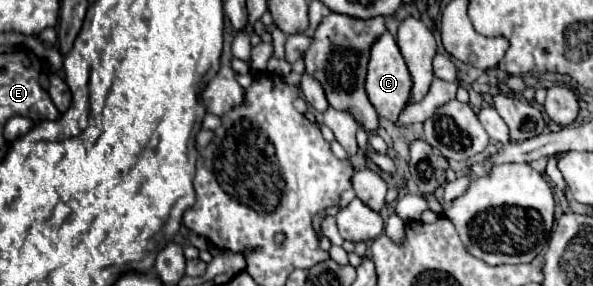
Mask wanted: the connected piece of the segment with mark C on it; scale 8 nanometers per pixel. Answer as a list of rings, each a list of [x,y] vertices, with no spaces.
[[[385,31],[381,35],[381,39],[371,47],[371,59],[369,59],[369,71],[367,71],[365,87],[367,87],[369,101],[373,103],[377,113],[383,119],[395,121],[399,117],[399,113],[403,111],[407,99],[409,99],[411,75],[409,75],[409,69],[405,65],[403,55],[401,55],[401,51],[399,51],[399,47],[397,47],[397,43],[395,43],[395,39],[391,37],[389,31]]]

